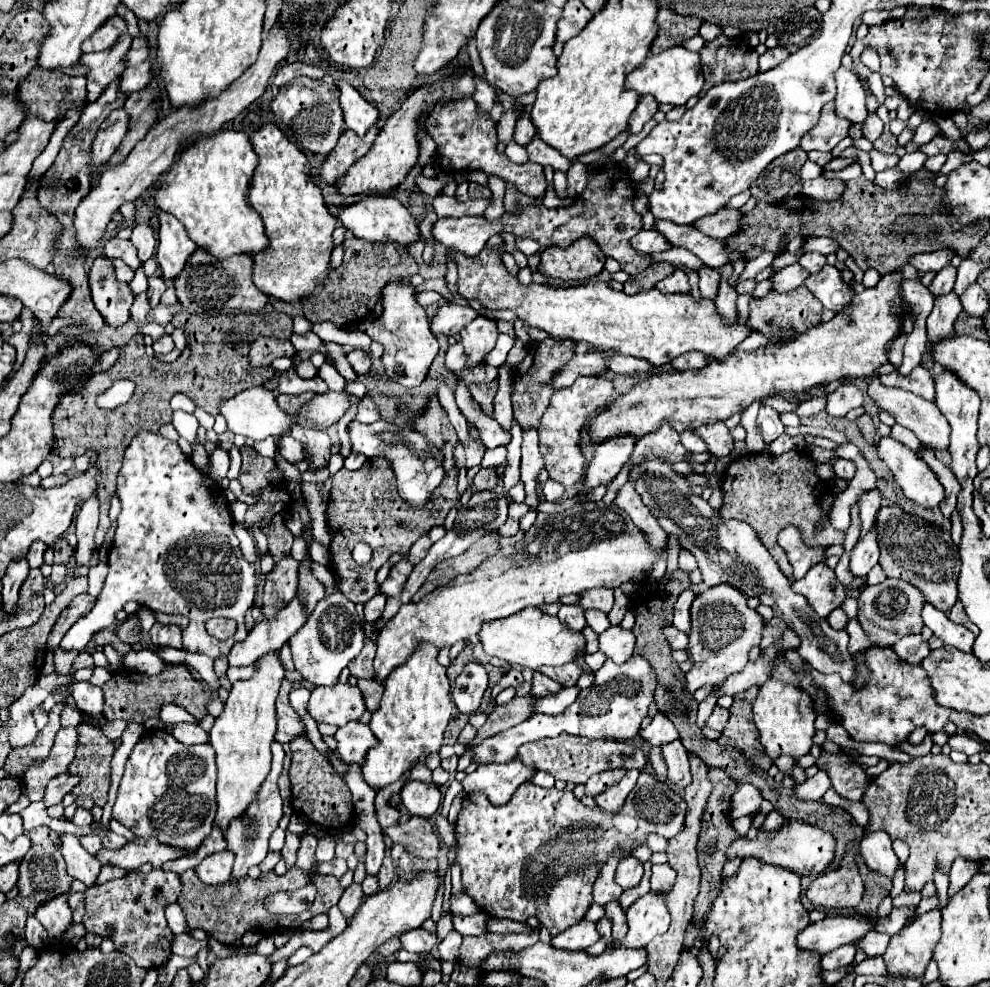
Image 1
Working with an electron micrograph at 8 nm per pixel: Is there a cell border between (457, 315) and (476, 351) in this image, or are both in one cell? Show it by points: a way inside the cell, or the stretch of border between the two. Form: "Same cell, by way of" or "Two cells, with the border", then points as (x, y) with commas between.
Two cells, with the border (457, 337), (459, 332), (469, 322), (472, 322), (480, 315)

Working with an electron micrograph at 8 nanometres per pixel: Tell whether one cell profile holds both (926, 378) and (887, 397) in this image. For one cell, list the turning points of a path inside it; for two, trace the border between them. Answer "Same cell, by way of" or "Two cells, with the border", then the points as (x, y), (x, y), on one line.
Two cells, with the border (879, 378), (883, 386), (902, 388), (907, 392), (912, 392), (917, 394), (917, 396), (921, 396), (921, 398), (925, 398), (925, 400), (934, 402)

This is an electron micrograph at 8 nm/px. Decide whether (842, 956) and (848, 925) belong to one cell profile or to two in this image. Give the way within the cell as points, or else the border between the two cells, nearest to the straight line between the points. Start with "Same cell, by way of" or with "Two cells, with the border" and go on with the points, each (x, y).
Two cells, with the border (822, 955), (832, 952), (833, 950), (836, 950), (837, 948), (840, 948), (841, 946), (847, 944), (854, 945)

